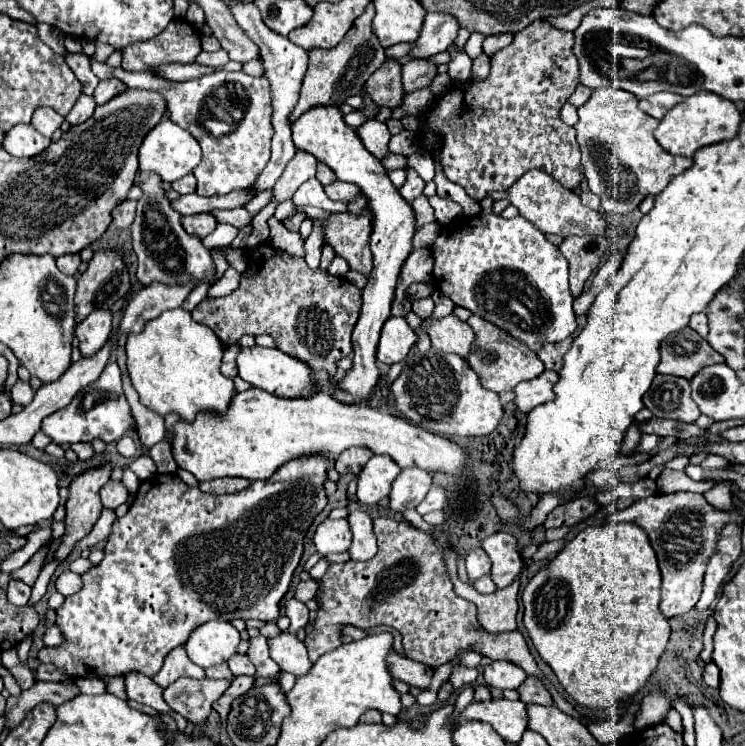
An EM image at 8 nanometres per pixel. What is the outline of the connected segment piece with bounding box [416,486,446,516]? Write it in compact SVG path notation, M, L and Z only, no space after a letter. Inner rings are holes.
M434 486L432 492L428 492L426 497L418 506L416 506L416 512L418 514L428 514L428 512L434 512L434 510L442 510L446 504L446 492L442 492L442 488Z

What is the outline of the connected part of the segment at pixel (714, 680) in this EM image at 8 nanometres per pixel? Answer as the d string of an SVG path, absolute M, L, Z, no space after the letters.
M708 662L702 670L702 680L710 688L718 688L718 666L714 662Z

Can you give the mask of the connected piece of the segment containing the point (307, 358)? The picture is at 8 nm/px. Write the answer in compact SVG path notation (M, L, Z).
M270 244L256 246L248 252L248 268L242 274L240 288L224 298L210 298L202 300L194 310L192 316L196 322L214 330L222 344L236 344L244 334L270 334L278 346L278 350L306 362L314 372L326 372L330 380L336 374L336 362L348 354L352 354L352 330L358 320L360 312L360 298L362 290L354 284L348 284L346 278L330 276L324 270L310 270L304 258L290 256L282 250L272 248Z

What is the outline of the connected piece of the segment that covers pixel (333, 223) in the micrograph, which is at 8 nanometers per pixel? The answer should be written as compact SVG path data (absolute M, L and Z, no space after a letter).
M364 208L362 214L342 212L330 214L328 218L316 218L324 228L324 244L332 246L336 256L344 258L350 270L370 274L372 256L370 256L370 226L372 212Z

